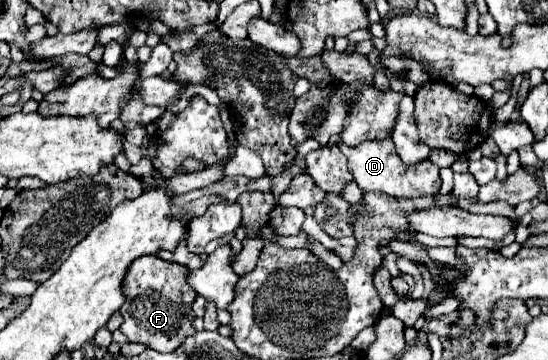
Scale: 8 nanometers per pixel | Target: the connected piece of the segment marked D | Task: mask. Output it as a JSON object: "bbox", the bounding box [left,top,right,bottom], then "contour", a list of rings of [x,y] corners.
{"bbox":[339,138,441,198],"contour":[[[391,138],[367,140],[355,148],[351,148],[351,146],[339,146],[339,148],[347,156],[349,172],[363,192],[385,192],[395,198],[417,198],[417,196],[425,196],[425,194],[431,196],[431,194],[439,192],[439,188],[441,188],[439,168],[431,160],[423,160],[417,164],[405,164],[399,158],[399,154],[395,152]]]}

